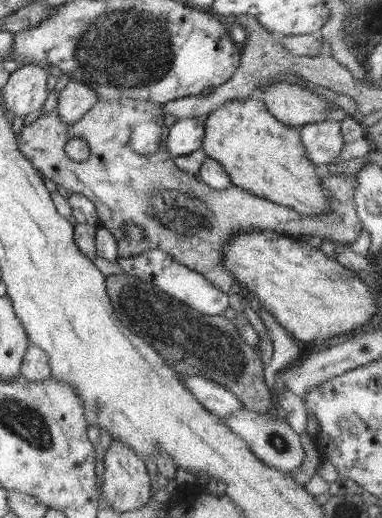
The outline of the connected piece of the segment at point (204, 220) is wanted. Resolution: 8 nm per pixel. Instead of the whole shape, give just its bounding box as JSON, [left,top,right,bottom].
[17,100,362,295]

